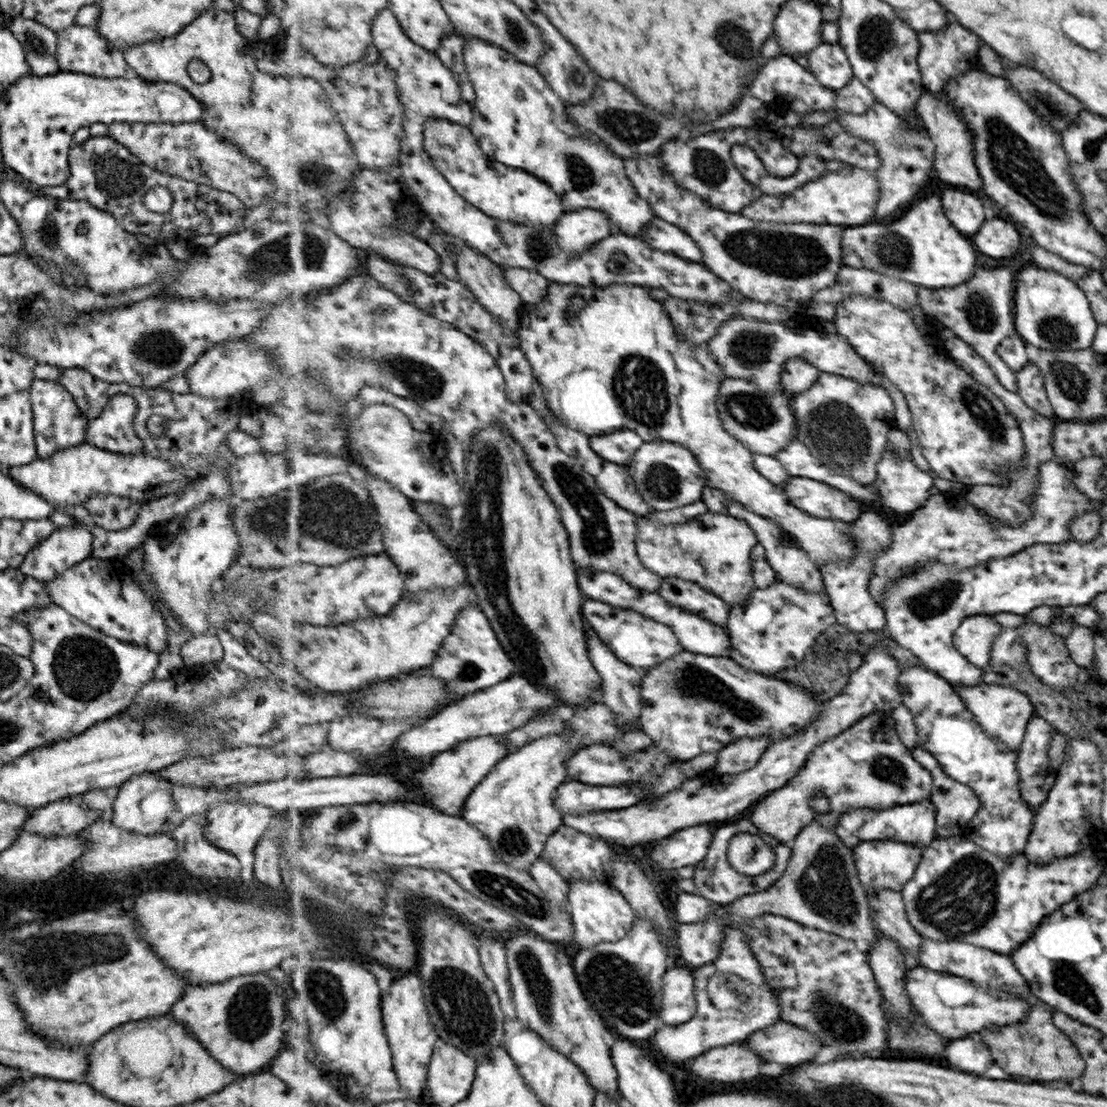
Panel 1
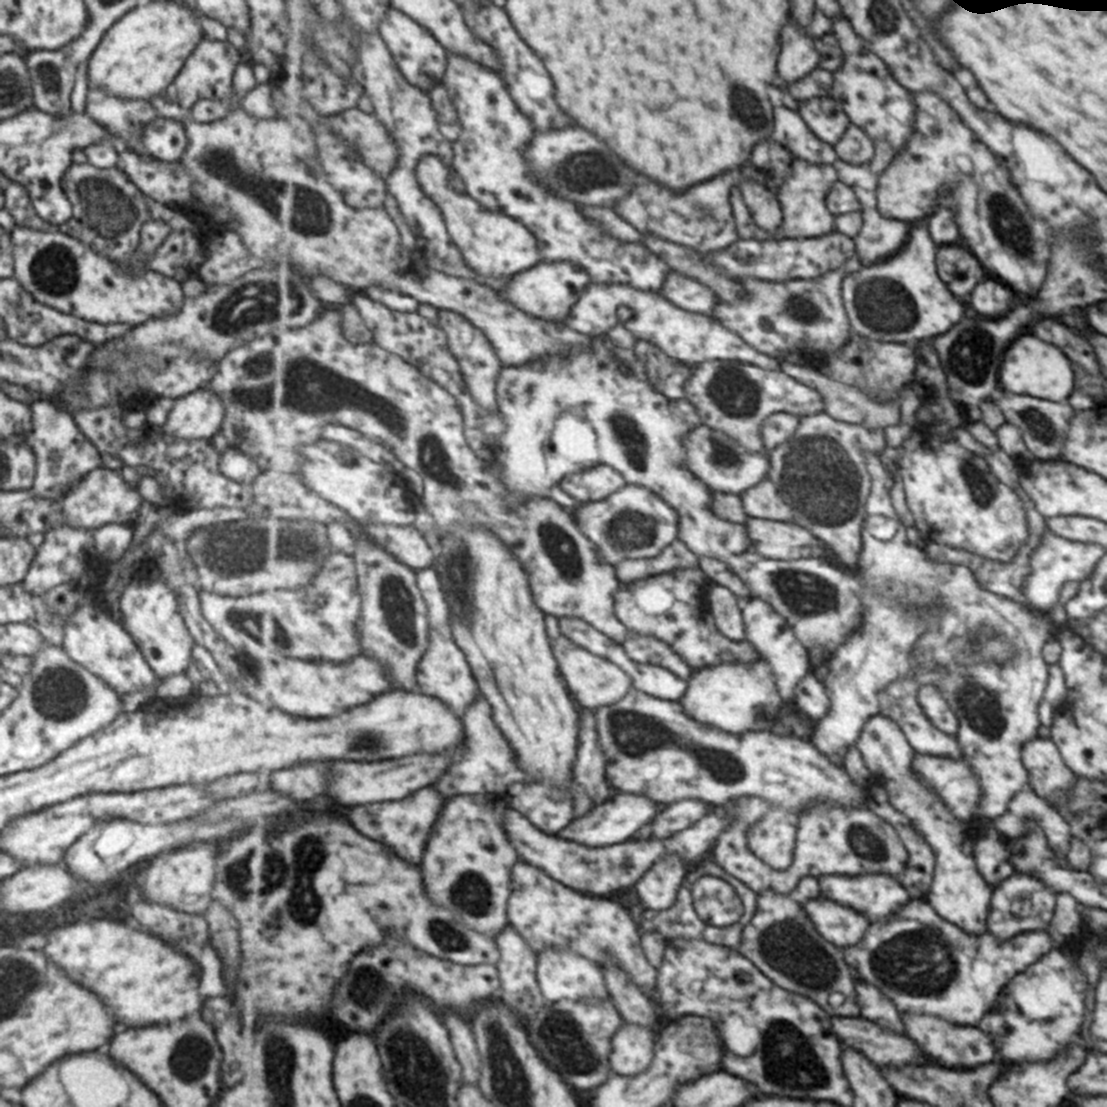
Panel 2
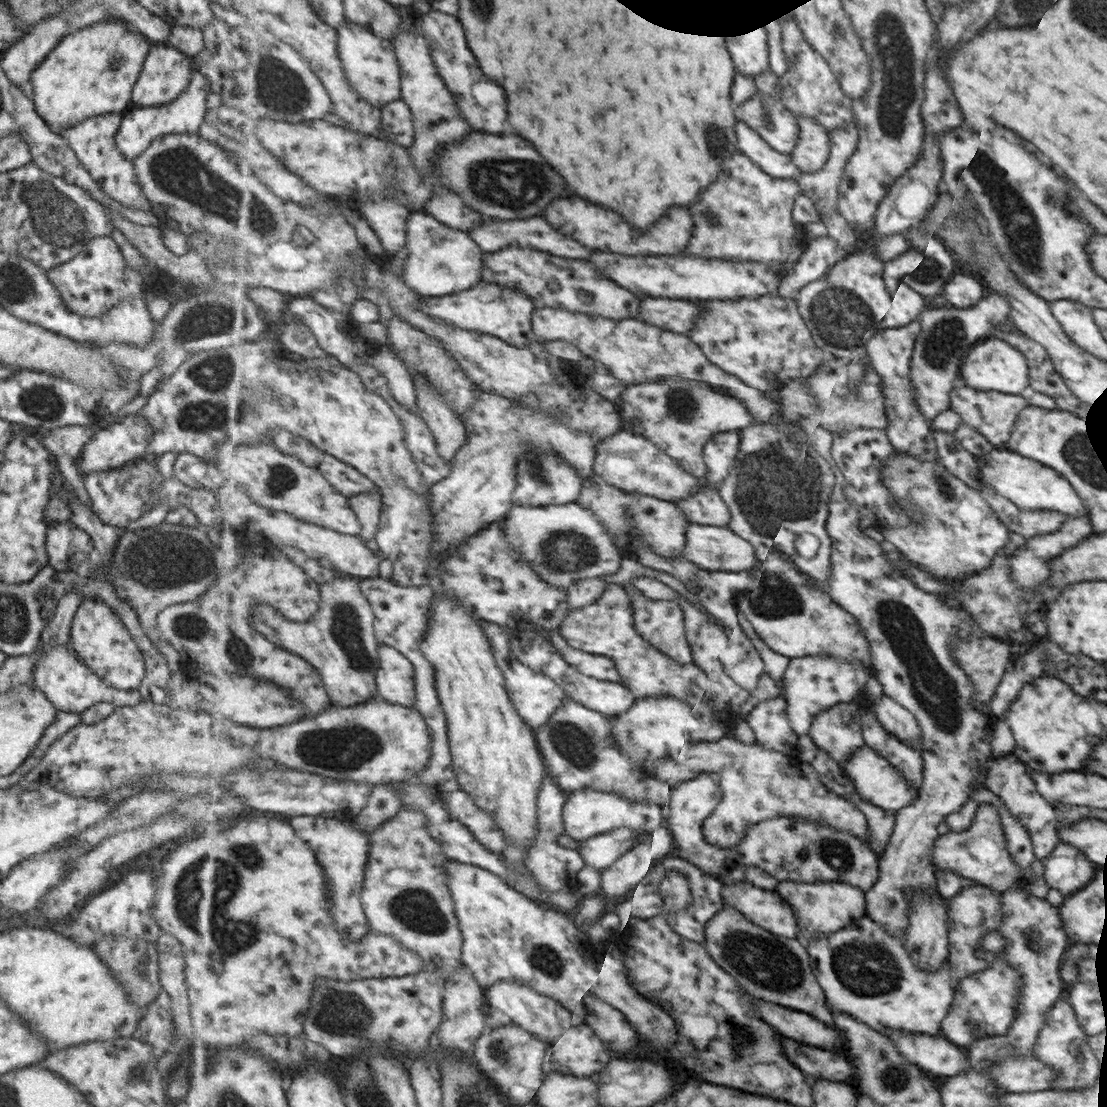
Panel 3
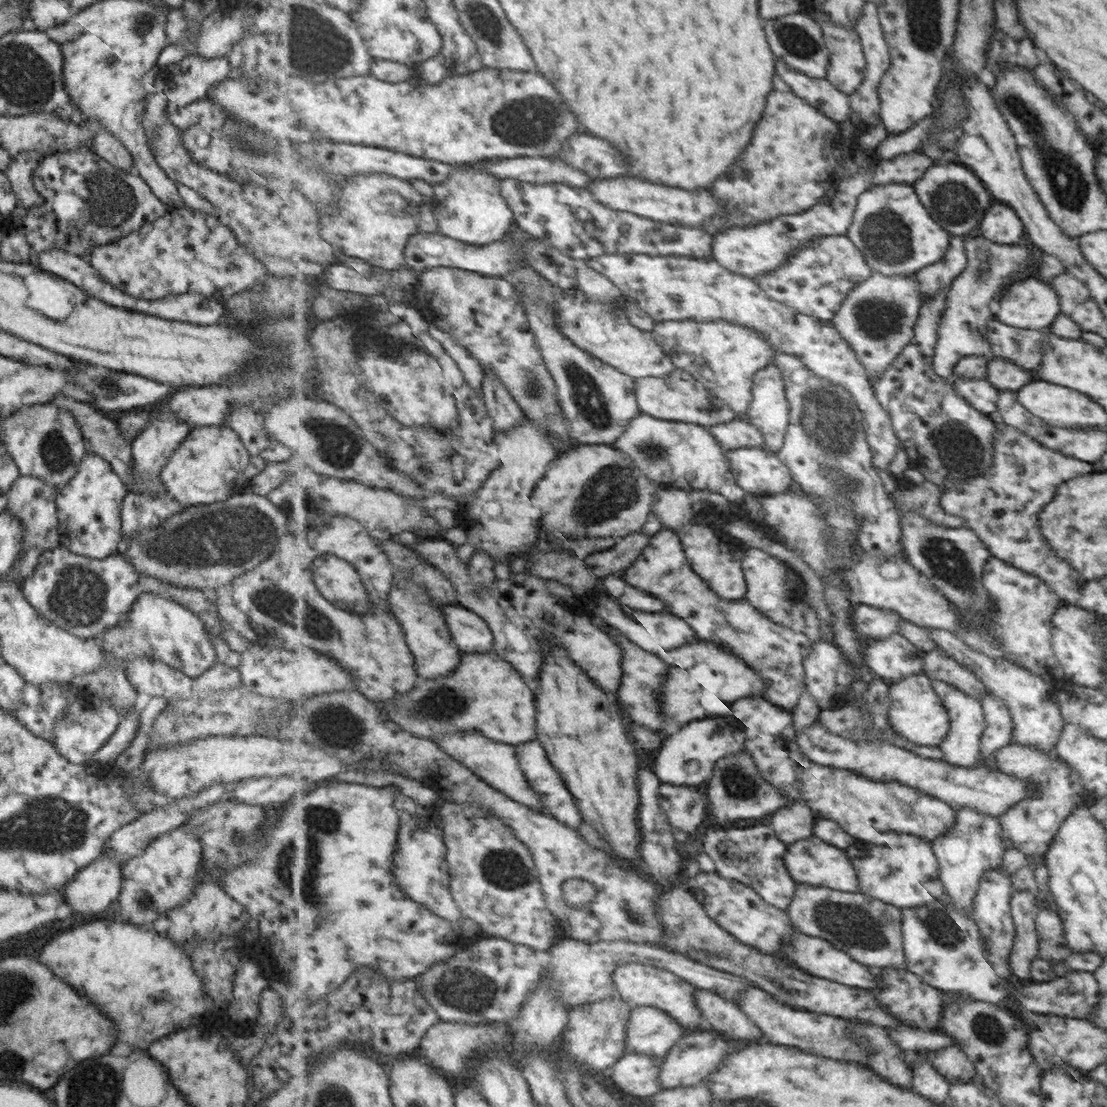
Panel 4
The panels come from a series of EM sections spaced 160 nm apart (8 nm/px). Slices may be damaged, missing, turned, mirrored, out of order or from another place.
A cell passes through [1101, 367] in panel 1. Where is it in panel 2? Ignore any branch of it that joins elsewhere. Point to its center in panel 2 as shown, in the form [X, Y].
[1043, 424]

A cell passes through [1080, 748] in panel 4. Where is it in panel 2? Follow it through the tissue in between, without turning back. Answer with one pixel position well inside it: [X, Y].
[1048, 777]

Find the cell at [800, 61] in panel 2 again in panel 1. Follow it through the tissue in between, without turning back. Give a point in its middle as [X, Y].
[799, 25]

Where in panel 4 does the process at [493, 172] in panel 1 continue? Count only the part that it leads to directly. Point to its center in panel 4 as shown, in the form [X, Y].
[470, 208]

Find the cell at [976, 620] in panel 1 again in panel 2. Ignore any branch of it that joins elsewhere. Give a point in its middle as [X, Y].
[930, 697]

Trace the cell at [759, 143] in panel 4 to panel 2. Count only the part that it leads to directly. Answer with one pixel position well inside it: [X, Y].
[803, 188]

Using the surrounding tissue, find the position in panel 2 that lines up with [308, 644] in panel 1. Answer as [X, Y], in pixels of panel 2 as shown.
[286, 671]

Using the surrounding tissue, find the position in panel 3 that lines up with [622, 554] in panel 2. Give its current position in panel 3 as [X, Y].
[576, 566]

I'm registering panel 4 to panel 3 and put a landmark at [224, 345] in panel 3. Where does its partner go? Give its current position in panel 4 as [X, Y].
[285, 315]

